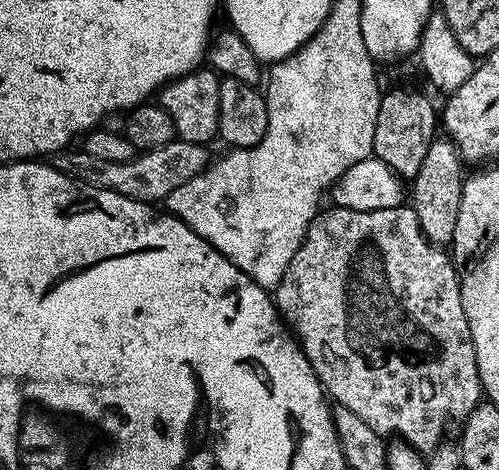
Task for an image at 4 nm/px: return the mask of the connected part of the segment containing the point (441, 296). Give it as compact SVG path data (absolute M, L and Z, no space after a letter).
M336 205L330 206L330 208L330 211L325 211L326 209L318 210L317 216L315 216L309 223L307 233L303 237L303 241L299 245L295 257L291 257L291 265L287 265L287 273L283 273L281 283L275 288L277 310L280 311L282 320L284 320L284 322L291 328L292 334L295 336L297 342L300 343L301 349L307 357L307 361L313 367L313 371L317 375L317 380L320 381L321 386L325 388L328 398L332 400L334 404L351 409L351 413L355 413L355 417L367 421L367 425L371 425L371 429L375 429L377 435L382 437L396 437L398 440L410 443L416 451L431 453L446 438L445 426L447 426L452 419L457 419L457 421L464 420L465 416L471 414L471 412L477 408L478 403L482 402L483 399L481 382L479 381L479 369L475 365L475 349L473 348L473 342L471 341L471 329L467 325L467 313L463 313L459 271L456 271L456 269L453 268L455 263L451 258L450 252L442 249L438 244L432 243L432 241L430 241L430 239L423 233L423 229L419 225L419 217L415 217L412 206L402 205L399 207L392 207L391 209L371 209L370 211L347 209L346 207L338 207Z

